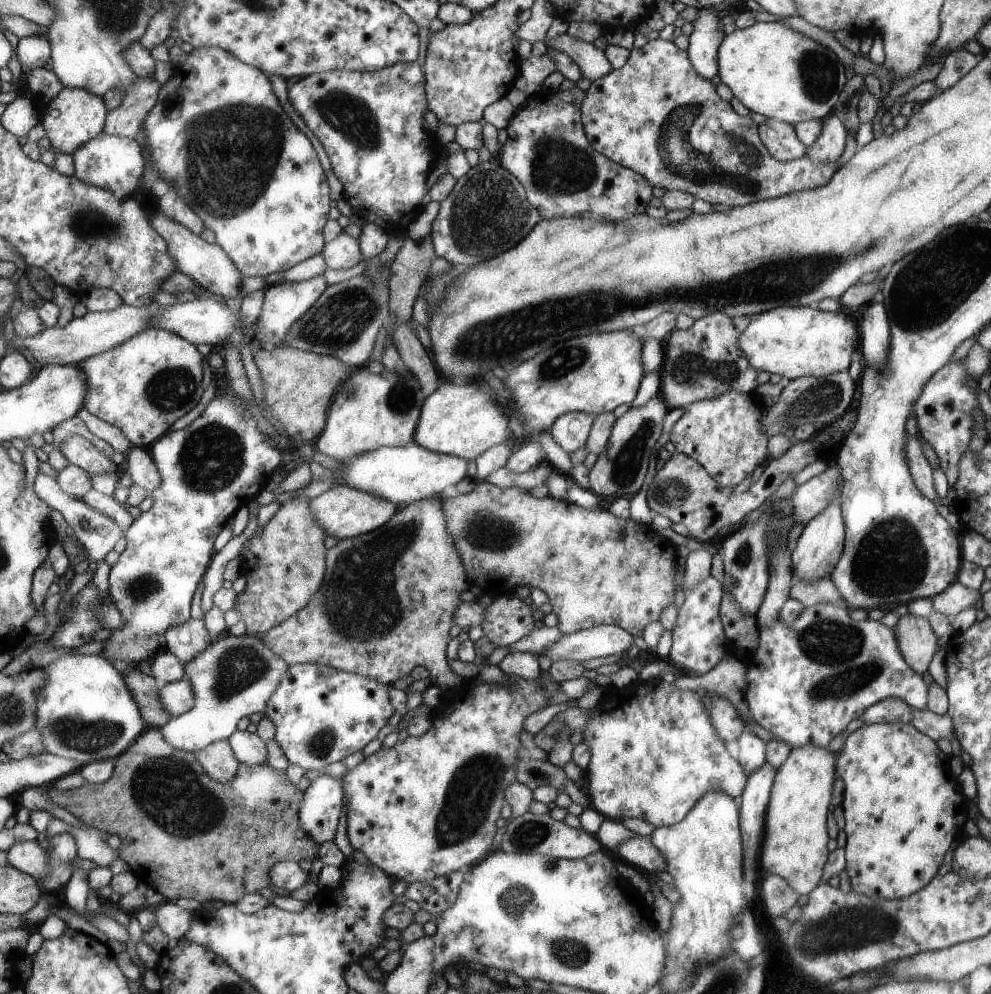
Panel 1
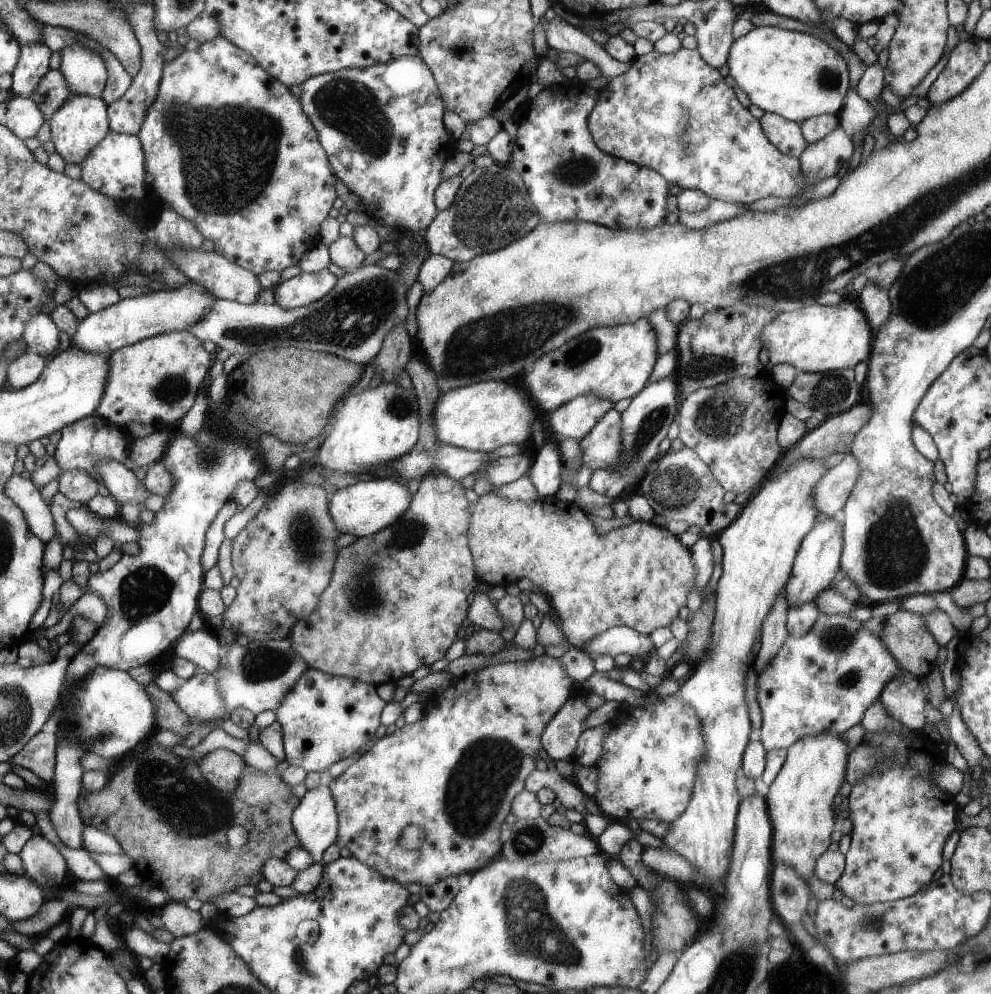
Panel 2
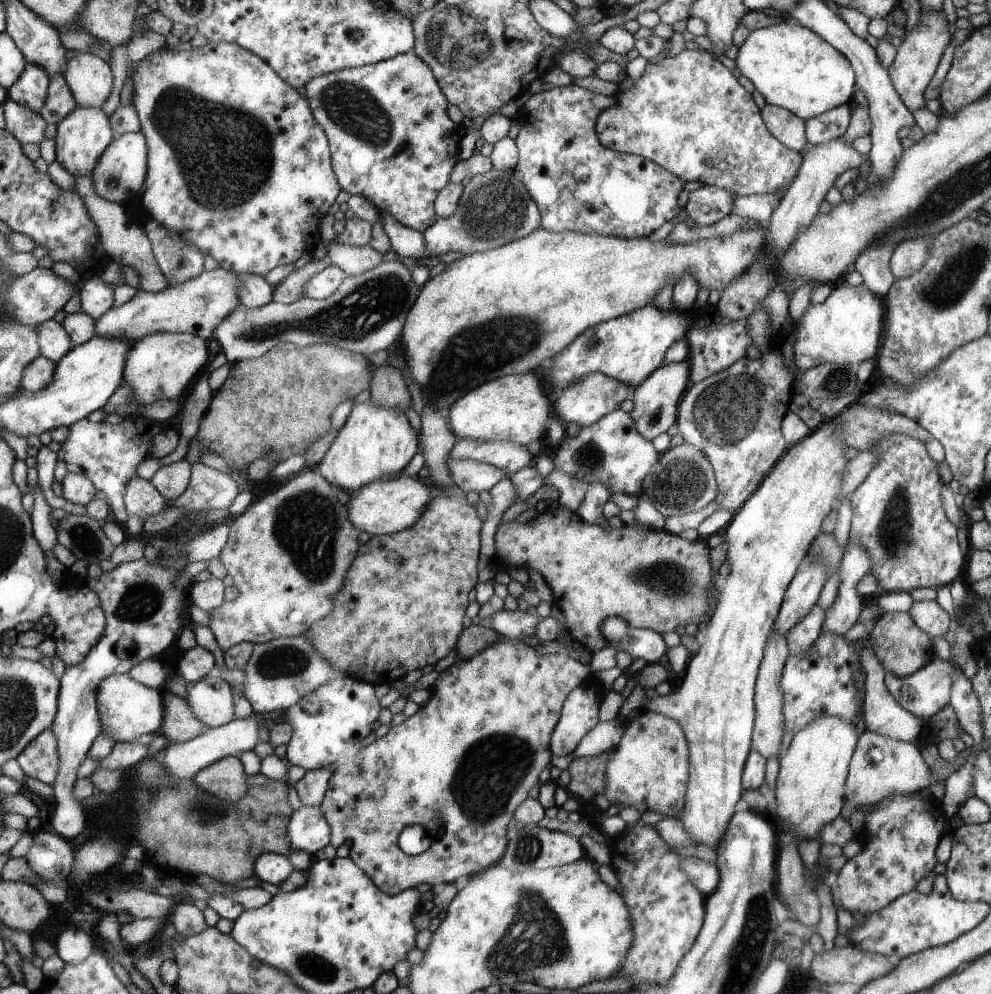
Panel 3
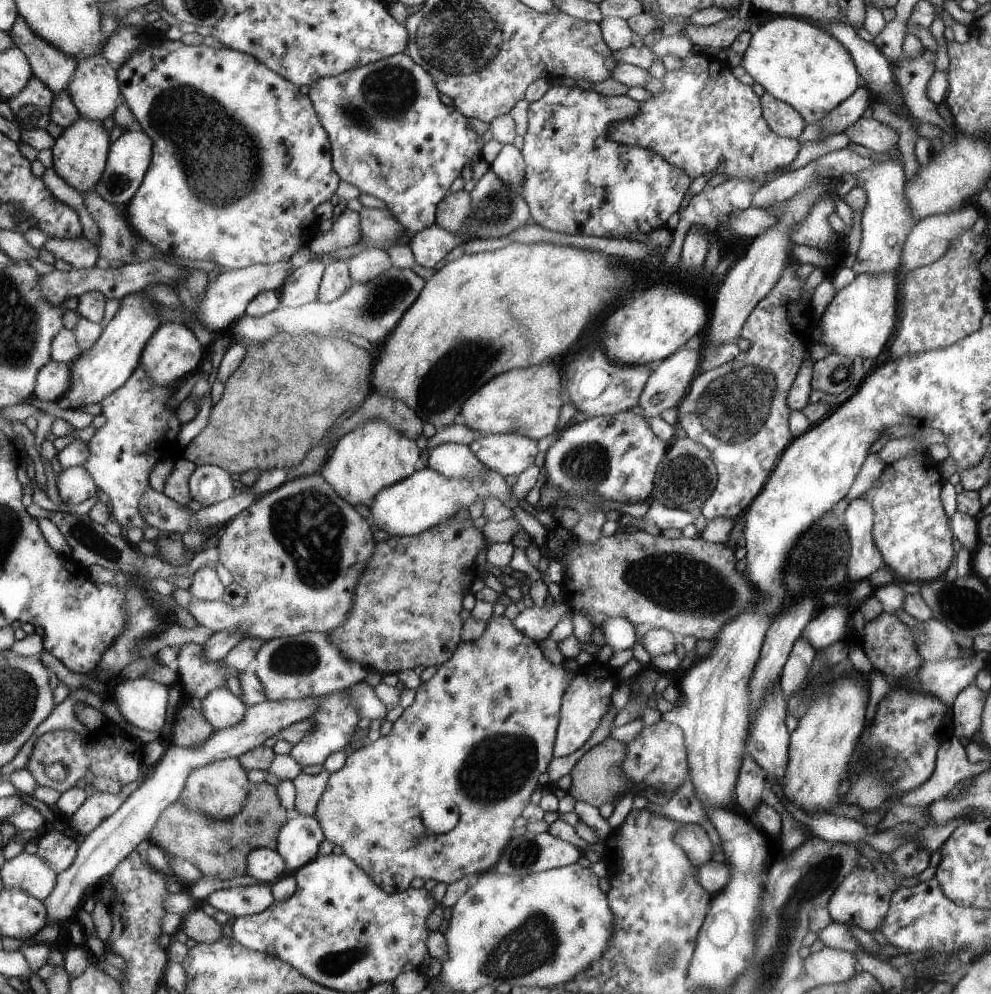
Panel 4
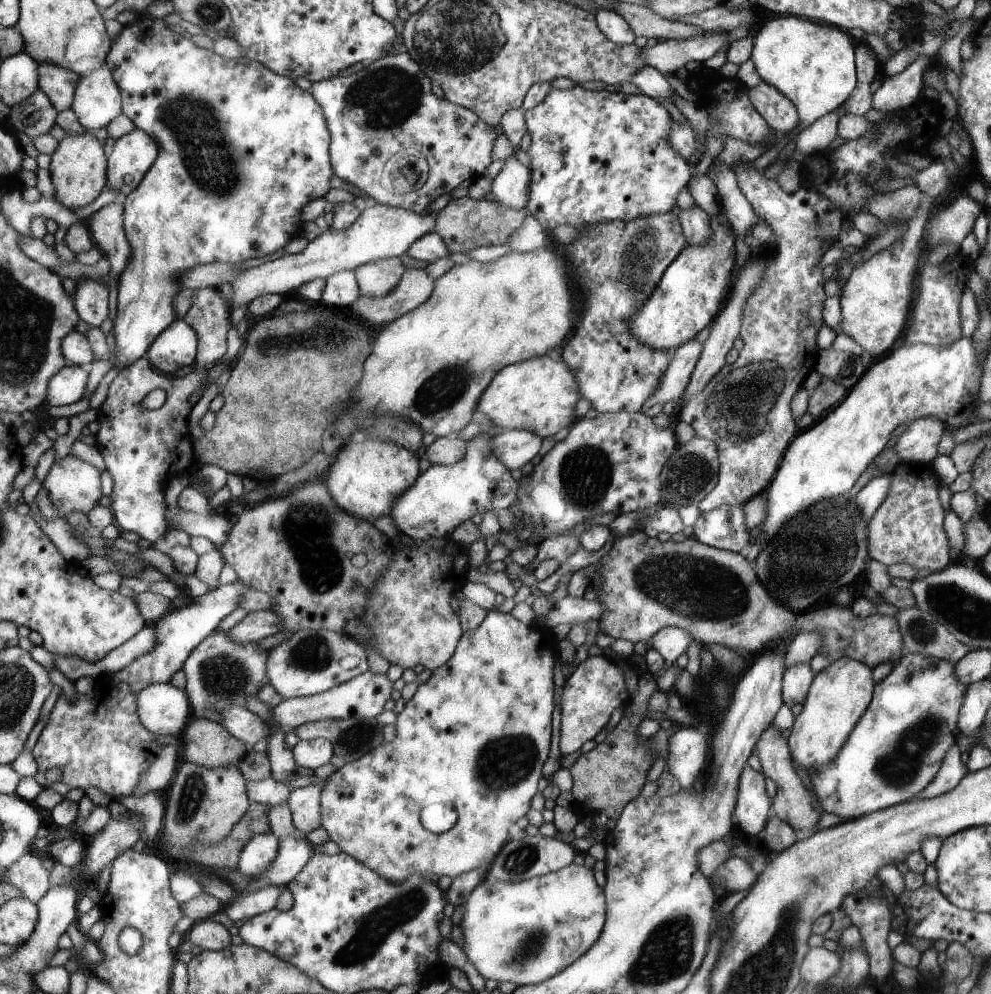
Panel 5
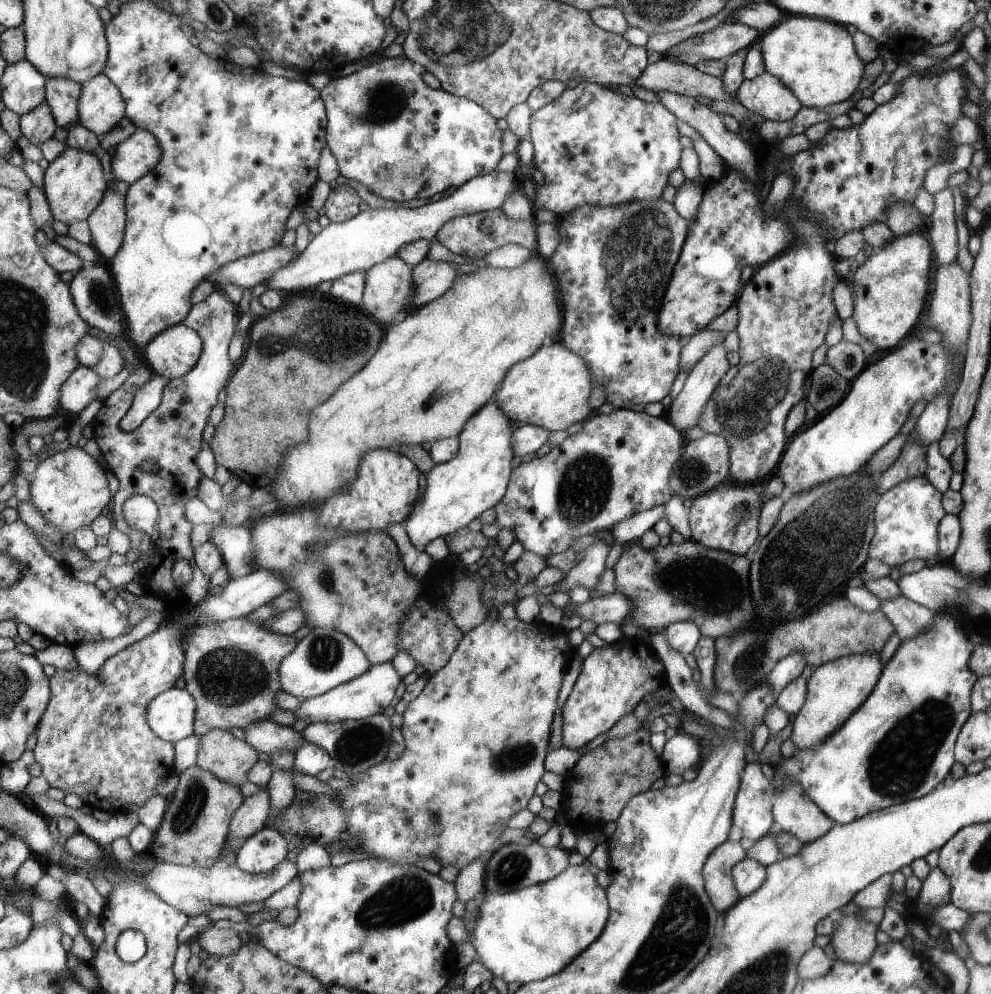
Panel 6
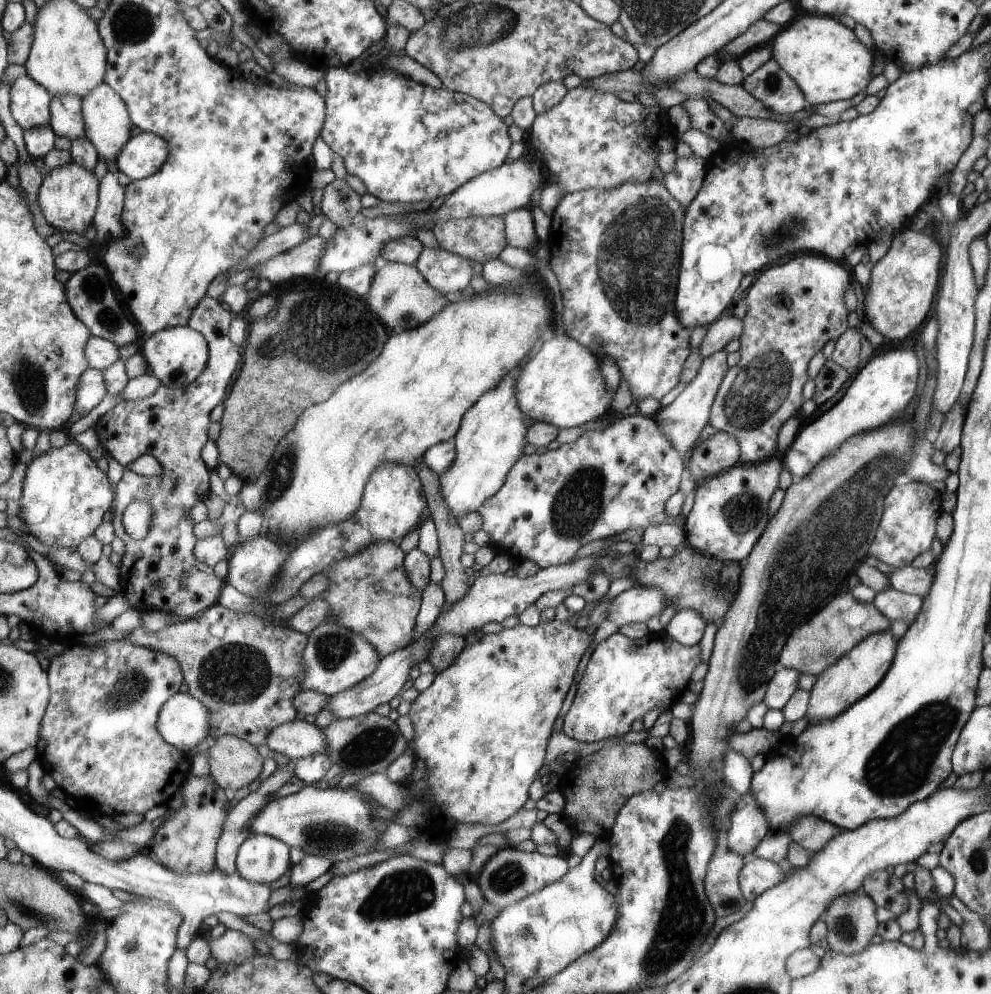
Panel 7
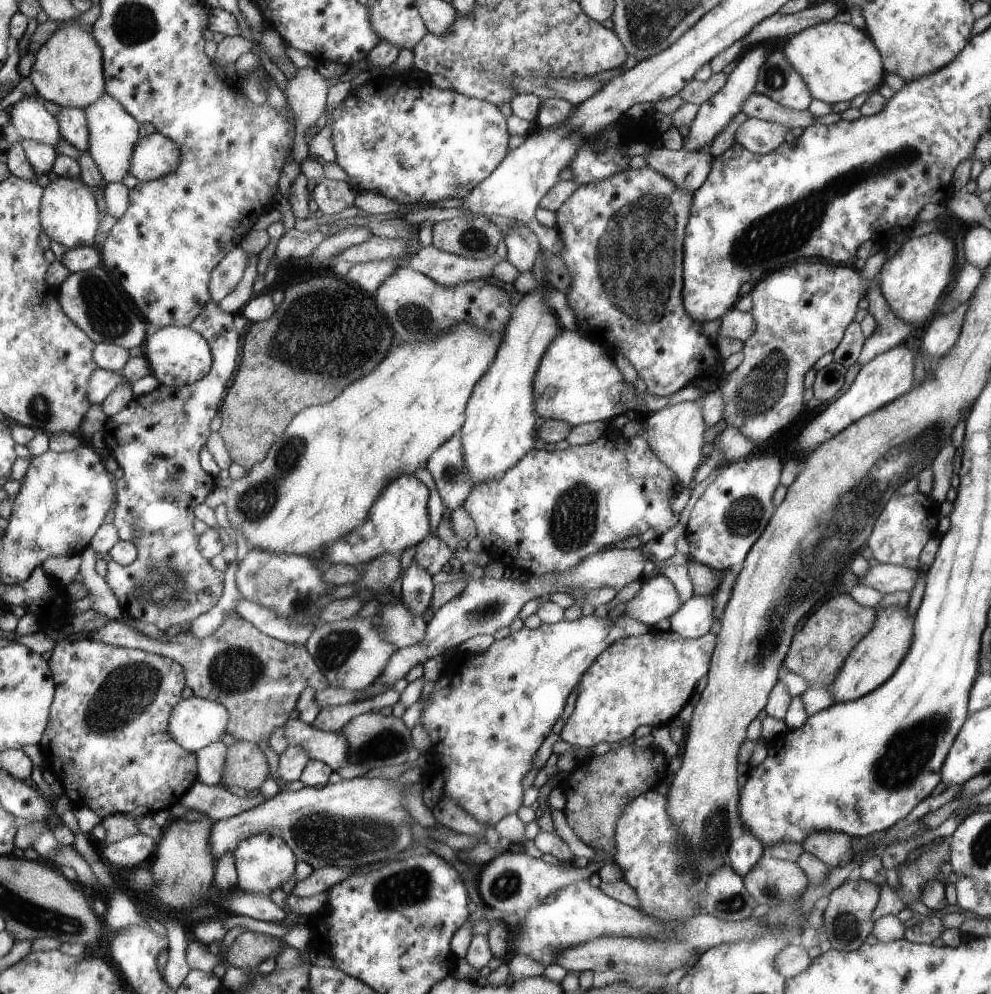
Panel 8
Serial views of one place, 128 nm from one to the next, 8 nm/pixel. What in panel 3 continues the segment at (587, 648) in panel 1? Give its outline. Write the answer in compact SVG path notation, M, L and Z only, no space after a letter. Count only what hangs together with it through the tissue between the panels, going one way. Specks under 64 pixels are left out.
M633 629L615 650L628 652L634 659L641 658L646 663L654 663L664 656L667 648L660 633L651 629Z

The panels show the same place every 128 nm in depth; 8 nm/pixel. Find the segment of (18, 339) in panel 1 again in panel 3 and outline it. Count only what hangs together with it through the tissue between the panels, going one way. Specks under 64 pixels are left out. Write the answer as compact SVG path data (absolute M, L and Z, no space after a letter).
M217 267L211 271L201 271L189 282L168 285L161 292L136 290L129 301L111 308L97 321L97 335L125 337L129 342L136 342L154 332L172 332L189 333L210 340L212 330L240 304L237 290L239 284L235 272Z

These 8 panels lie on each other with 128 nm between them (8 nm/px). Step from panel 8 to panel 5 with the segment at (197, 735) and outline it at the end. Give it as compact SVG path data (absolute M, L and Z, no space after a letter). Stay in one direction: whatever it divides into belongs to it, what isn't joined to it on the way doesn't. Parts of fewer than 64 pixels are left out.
M169 683L147 685L136 698L139 720L144 727L158 736L179 736L189 718L188 696Z

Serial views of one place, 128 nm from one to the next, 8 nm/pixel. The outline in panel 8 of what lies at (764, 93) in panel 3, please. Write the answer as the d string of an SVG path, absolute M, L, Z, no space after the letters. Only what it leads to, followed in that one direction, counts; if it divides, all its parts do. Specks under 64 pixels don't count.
M829 19L791 35L783 45L782 53L804 78L812 98L832 105L847 103L861 92L875 92L873 88L883 84L884 66L881 66L882 56L879 56L877 49L863 30L851 23Z

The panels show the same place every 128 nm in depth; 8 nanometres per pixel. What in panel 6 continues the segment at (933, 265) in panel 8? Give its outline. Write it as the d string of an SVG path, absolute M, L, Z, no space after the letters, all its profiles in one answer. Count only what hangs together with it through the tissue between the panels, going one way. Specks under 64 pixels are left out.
M916 230L894 236L881 250L872 253L857 267L847 283L851 289L854 310L851 315L858 332L871 340L877 349L888 352L915 326L923 296L927 296L927 274L933 260L929 242Z

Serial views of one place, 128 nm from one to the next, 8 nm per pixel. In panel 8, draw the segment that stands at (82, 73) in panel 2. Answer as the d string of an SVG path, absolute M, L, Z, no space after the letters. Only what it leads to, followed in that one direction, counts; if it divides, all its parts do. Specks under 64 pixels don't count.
M107 92L86 108L86 117L90 126L90 153L101 169L105 182L120 183L128 174L132 152L136 142L139 141L136 119L125 110L119 100Z

